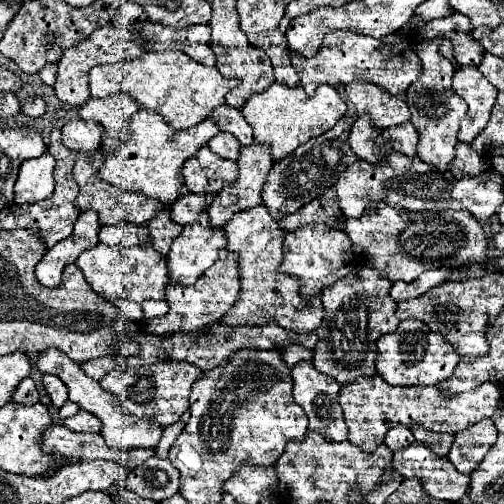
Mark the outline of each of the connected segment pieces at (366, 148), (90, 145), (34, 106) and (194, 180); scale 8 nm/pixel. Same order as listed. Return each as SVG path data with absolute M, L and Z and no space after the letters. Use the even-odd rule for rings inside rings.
M362 114L354 126L352 126L352 132L350 132L350 146L352 150L358 154L360 160L368 160L368 162L378 162L384 154L390 152L390 146L382 146L378 148L374 144L374 136L380 132L380 128L376 128L372 122L370 122L370 116L368 114Z
M76 118L62 126L62 142L66 148L76 152L98 150L102 142L102 132L104 128L100 124Z
M30 98L30 100L22 106L22 112L28 114L28 116L32 116L32 118L42 116L44 110L46 110L46 104L44 104L42 98Z
M204 146L194 158L186 160L182 176L190 192L218 194L226 184L234 184L238 178L238 166L236 162L218 158L208 146Z

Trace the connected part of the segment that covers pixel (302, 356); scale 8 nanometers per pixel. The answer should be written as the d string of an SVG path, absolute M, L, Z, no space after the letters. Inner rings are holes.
M290 344L286 346L286 350L280 350L282 360L286 362L288 368L294 368L294 364L298 364L298 360L310 360L312 358L312 350L298 346L298 344Z

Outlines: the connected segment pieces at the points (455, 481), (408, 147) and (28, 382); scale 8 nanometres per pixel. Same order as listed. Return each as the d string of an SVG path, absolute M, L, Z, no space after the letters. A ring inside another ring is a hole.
M412 442L406 448L394 452L392 466L404 478L418 478L426 494L440 500L460 500L470 484L470 476L456 472L448 458L436 456L426 444Z
M412 122L398 124L398 126L392 126L392 128L384 128L382 136L378 136L378 140L390 140L390 146L394 150L404 152L408 156L416 154L418 134L416 134L416 128L412 126Z
M24 378L22 384L18 384L18 388L14 390L14 396L12 396L14 402L20 402L20 404L34 404L40 400L40 394L38 394L38 388L34 384L32 378Z

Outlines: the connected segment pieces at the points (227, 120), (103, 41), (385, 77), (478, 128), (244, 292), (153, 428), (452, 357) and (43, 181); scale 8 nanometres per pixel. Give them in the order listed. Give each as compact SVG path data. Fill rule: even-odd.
M222 104L222 106L218 106L218 108L212 112L212 118L216 120L216 124L218 124L218 128L220 128L222 132L234 134L242 146L254 142L254 138L252 138L252 128L250 128L250 124L244 120L244 116L240 114L240 110L230 108L228 104Z
M134 20L130 24L130 28L114 28L114 22L94 30L86 40L82 40L80 44L76 44L74 48L68 48L64 52L64 56L58 62L58 80L54 84L54 92L58 96L58 100L62 100L64 104L70 106L82 106L88 100L88 72L92 66L96 64L114 64L114 62L122 62L122 60L134 60L138 56L142 56L146 52L146 40L142 40L142 36L138 36L138 24L142 24L140 20Z
M346 30L328 34L322 42L322 50L318 50L316 56L306 58L306 56L298 56L298 52L290 52L290 58L292 58L292 66L300 76L300 86L306 90L308 96L314 96L316 88L322 84L330 84L336 88L336 84L346 86L352 80L364 80L376 84L378 88L382 88L392 96L404 98L408 86L414 80L418 80L418 76L422 74L422 64L418 60L418 54L414 52L408 40L386 44L382 40L360 36Z
M476 66L458 68L452 76L452 88L462 100L466 100L470 108L460 124L458 138L462 142L472 142L482 132L492 114L496 102L496 88Z
M260 204L250 208L250 212L240 212L224 226L224 232L228 238L226 248L240 254L240 294L220 324L226 324L228 328L254 328L276 322L288 332L314 332L324 316L322 300L320 296L314 296L306 302L306 298L300 296L300 280L278 272L284 256L284 232L278 228L278 222L270 216L268 208Z
M48 350L40 356L38 360L38 370L44 374L54 374L58 376L66 386L68 386L68 398L72 402L76 402L82 410L92 412L96 418L100 418L100 422L104 424L104 440L108 446L112 448L120 448L120 450L132 450L132 448L156 448L160 442L160 436L164 432L164 428L160 424L154 424L154 420L146 420L146 418L138 418L138 416L130 416L122 410L121 402L112 392L106 392L98 380L86 376L86 372L74 362L70 360L66 354L56 352L56 350Z
M404 320L396 332L386 334L378 340L376 368L390 386L430 386L452 376L458 364L454 348L444 340L442 334L424 328L428 326L420 320Z
M44 152L40 158L30 158L22 162L14 188L16 204L40 202L54 192L54 164L56 160L54 156L48 156L48 152Z

